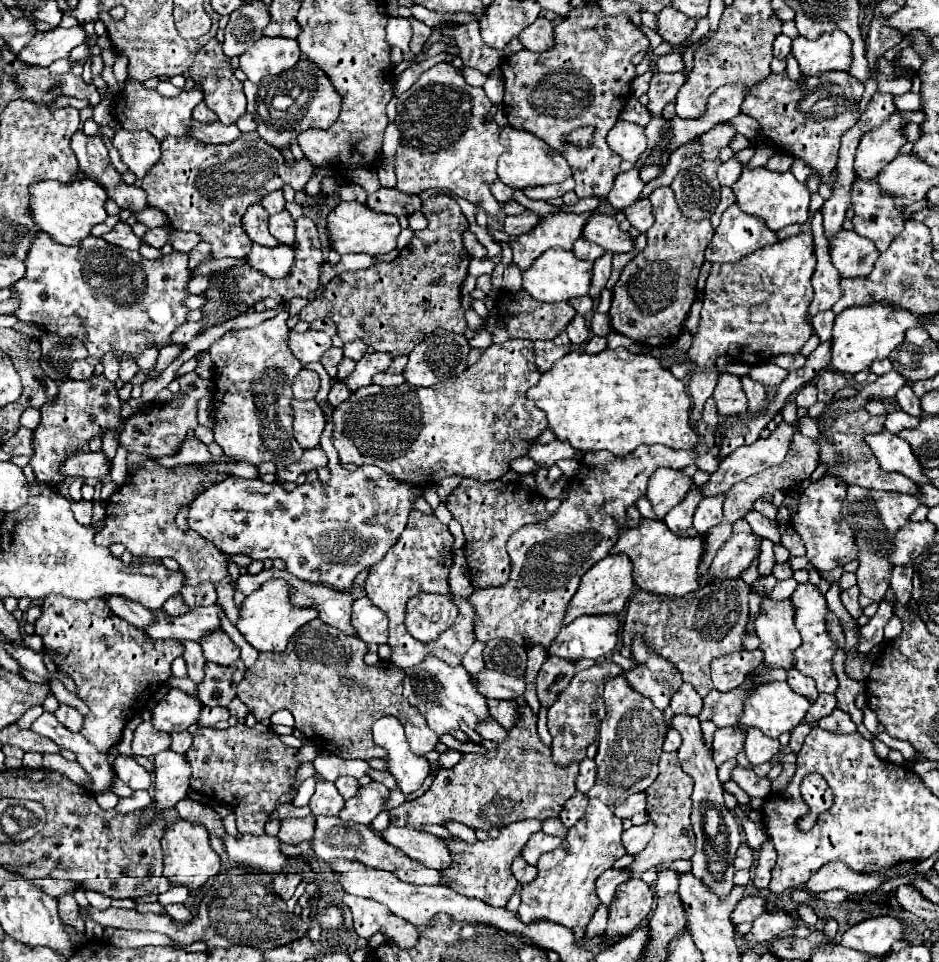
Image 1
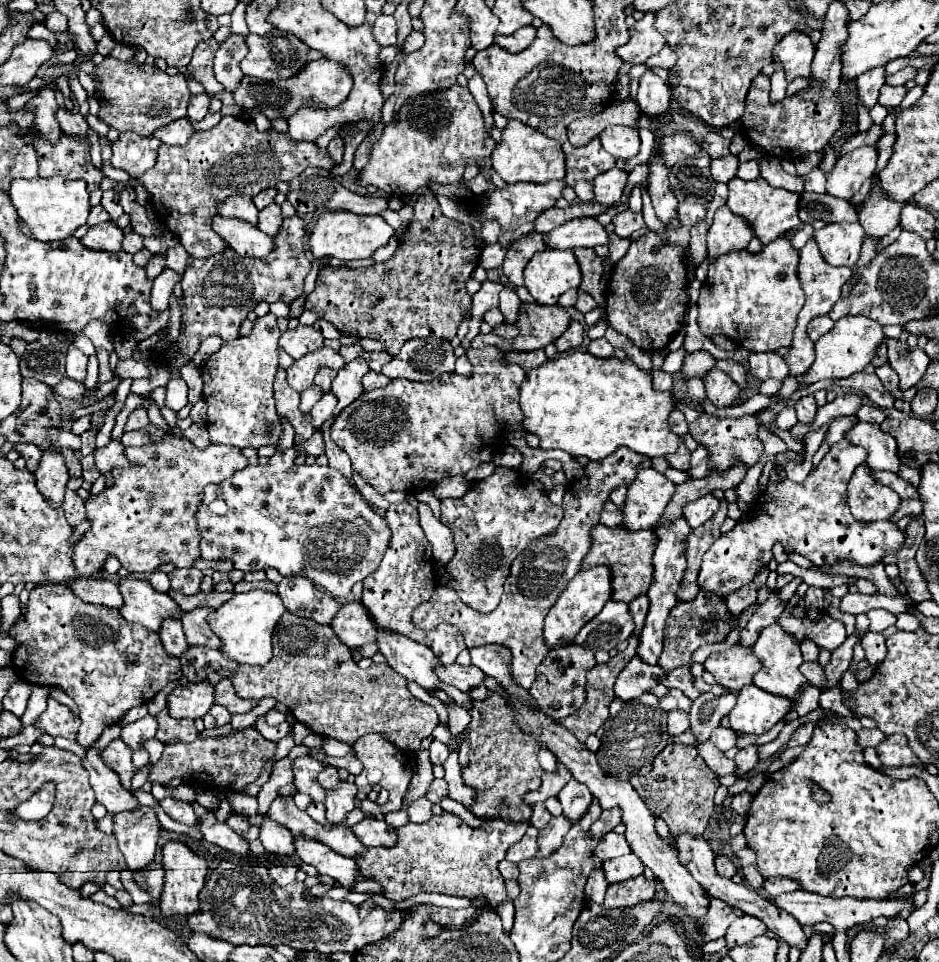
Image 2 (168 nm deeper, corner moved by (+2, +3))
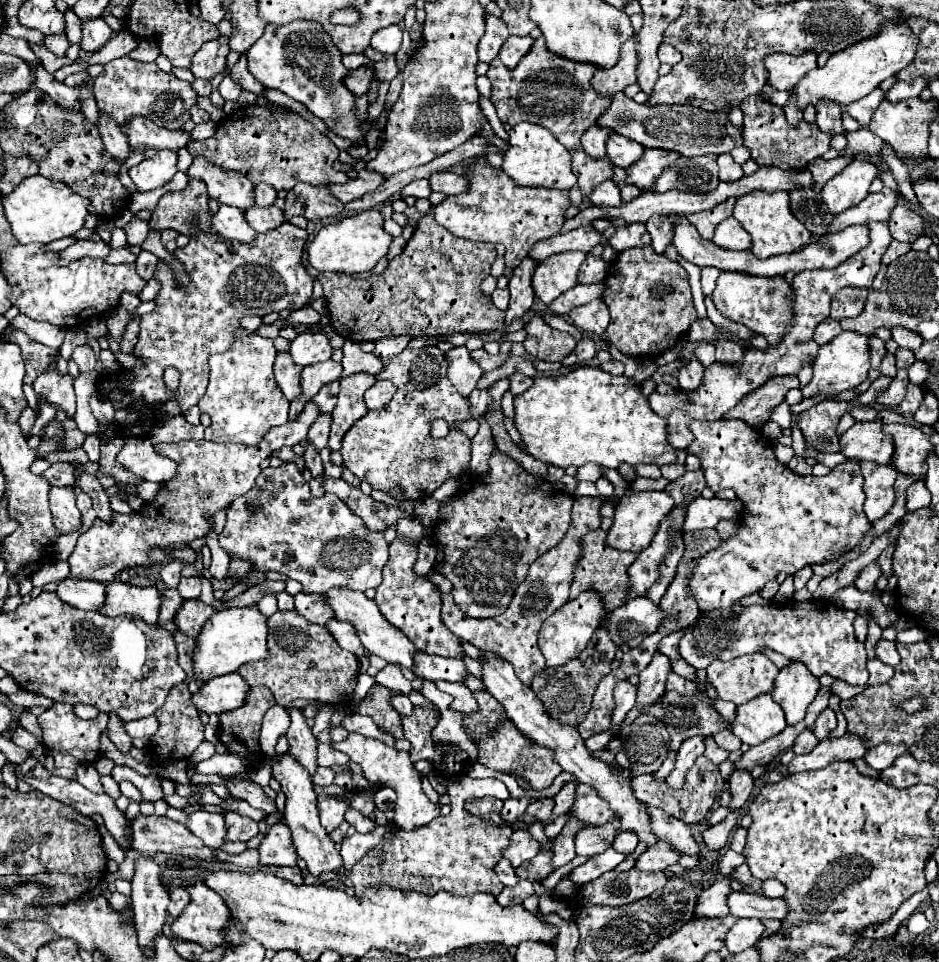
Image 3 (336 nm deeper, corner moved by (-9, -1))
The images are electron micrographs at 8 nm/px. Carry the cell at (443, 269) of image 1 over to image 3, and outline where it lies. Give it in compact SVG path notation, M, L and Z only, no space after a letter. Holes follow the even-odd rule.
M425 215L419 219L417 229L403 247L401 255L393 257L383 273L377 273L369 279L355 279L339 273L319 273L317 279L323 285L331 327L337 335L355 343L397 335L453 335L467 329L503 329L505 313L497 309L491 297L481 291L481 281L489 275L495 257L495 245L453 237L453 233L441 227L431 215Z

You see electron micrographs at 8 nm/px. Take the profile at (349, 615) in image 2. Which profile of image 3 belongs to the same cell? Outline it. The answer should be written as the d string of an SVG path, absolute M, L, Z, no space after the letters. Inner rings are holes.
M333 619L333 621L329 621L329 625L325 625L325 627L327 627L329 633L333 635L333 639L341 645L341 649L351 651L351 653L357 655L357 657L365 655L365 647L361 645L361 641L359 641L359 637L357 637L357 631L355 631L355 627L353 627L351 623L343 623L343 621Z

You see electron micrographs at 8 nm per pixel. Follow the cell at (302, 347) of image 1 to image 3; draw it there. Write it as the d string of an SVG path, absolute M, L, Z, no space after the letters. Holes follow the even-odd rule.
M301 333L291 341L289 353L293 357L293 361L301 367L305 365L313 365L319 361L327 361L331 359L331 345L329 339L321 333Z

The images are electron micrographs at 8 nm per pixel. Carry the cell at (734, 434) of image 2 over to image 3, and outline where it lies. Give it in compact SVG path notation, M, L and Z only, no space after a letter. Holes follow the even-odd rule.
M691 421L689 429L693 433L693 443L685 451L701 459L701 471L705 469L707 487L711 491L733 489L737 493L737 499L743 503L737 533L727 541L721 541L717 549L705 553L705 557L701 557L699 565L695 567L693 579L689 581L691 595L695 597L701 611L731 609L733 603L739 603L751 593L757 593L781 571L785 571L787 575L795 575L795 571L807 565L833 561L845 551L857 547L863 541L865 533L871 529L871 523L863 513L865 494L857 461L849 459L847 463L837 465L825 477L803 477L795 475L787 465L781 465L773 453L771 443L743 421Z

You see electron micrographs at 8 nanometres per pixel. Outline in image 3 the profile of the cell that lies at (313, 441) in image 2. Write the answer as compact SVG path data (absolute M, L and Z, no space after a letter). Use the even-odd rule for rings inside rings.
M357 373L341 379L341 391L337 395L337 405L331 413L331 435L329 435L329 449L339 451L341 449L341 439L347 433L349 427L353 427L355 421L359 421L365 413L367 407L363 403L363 393L375 383L373 375L367 373Z

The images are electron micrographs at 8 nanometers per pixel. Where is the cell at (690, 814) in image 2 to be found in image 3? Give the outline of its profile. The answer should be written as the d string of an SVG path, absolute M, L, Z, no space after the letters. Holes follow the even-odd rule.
M701 755L701 757L697 757L695 765L689 769L687 781L685 781L685 785L681 789L671 789L671 787L667 787L665 781L653 781L651 775L639 775L639 777L635 777L631 781L631 785L633 785L635 797L639 801L645 801L645 805L659 807L665 813L669 813L673 817L679 817L681 821L693 825L693 823L701 823L707 817L707 813L711 811L711 807L717 801L719 793L723 791L725 779L721 777L719 767L715 763L711 763L707 757Z

